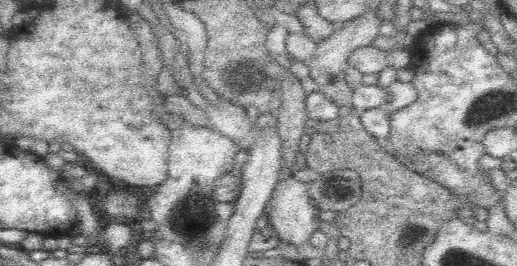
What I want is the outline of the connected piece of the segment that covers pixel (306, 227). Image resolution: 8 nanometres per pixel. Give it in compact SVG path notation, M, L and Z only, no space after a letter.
M287 177L280 182L272 192L266 206L265 215L269 224L275 229L275 236L280 240L281 246L290 245L295 249L305 248L310 244L310 238L321 225L318 220L319 209L312 203L309 196L309 184L296 180L295 177Z

